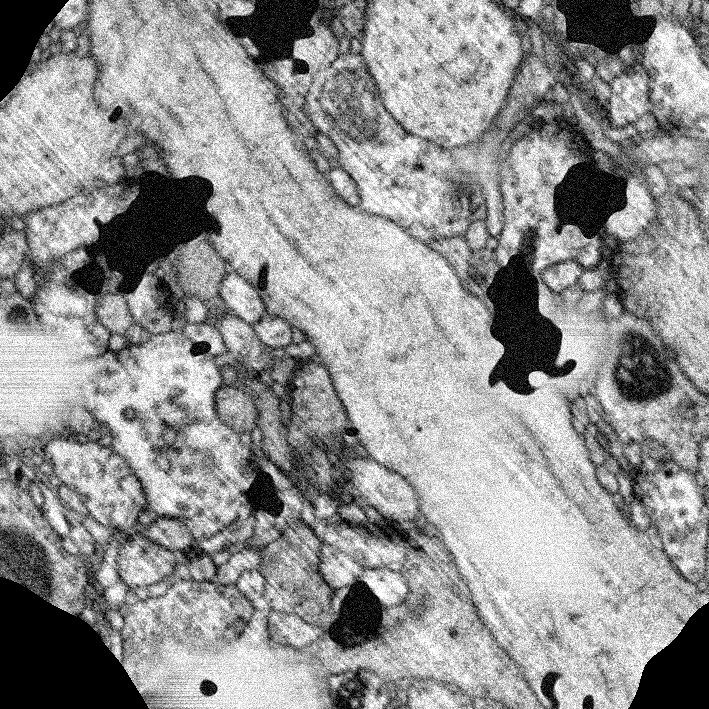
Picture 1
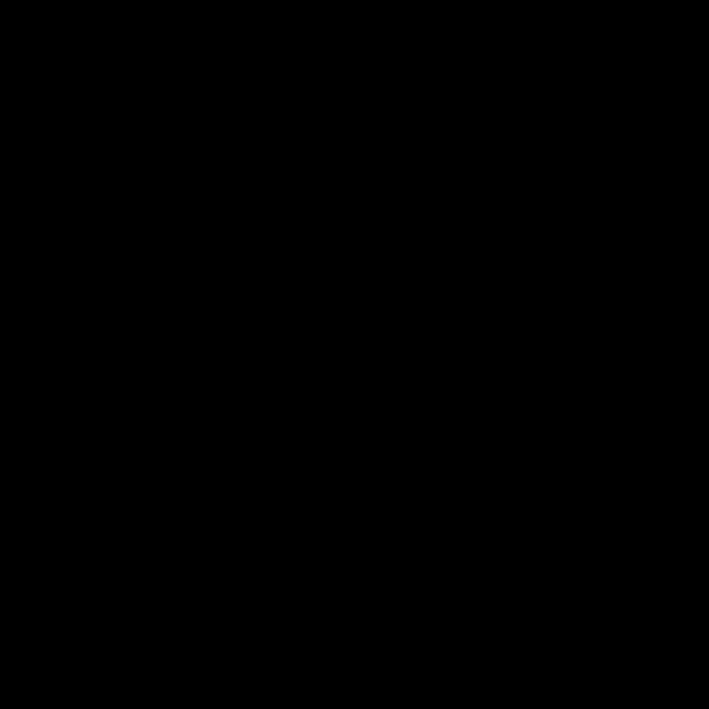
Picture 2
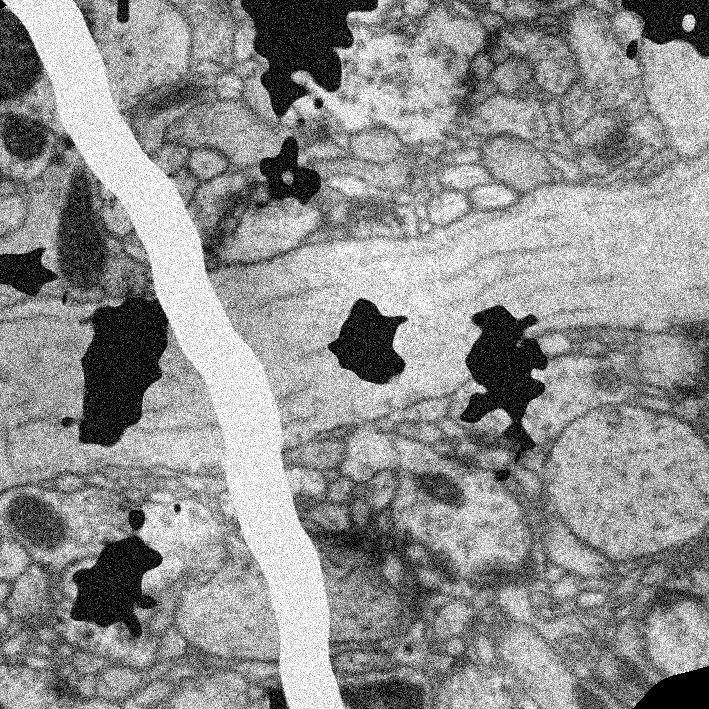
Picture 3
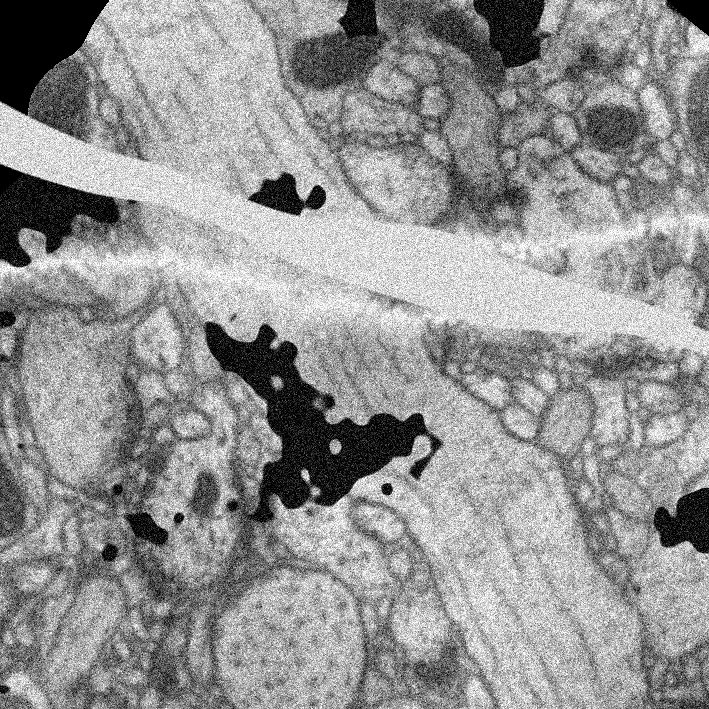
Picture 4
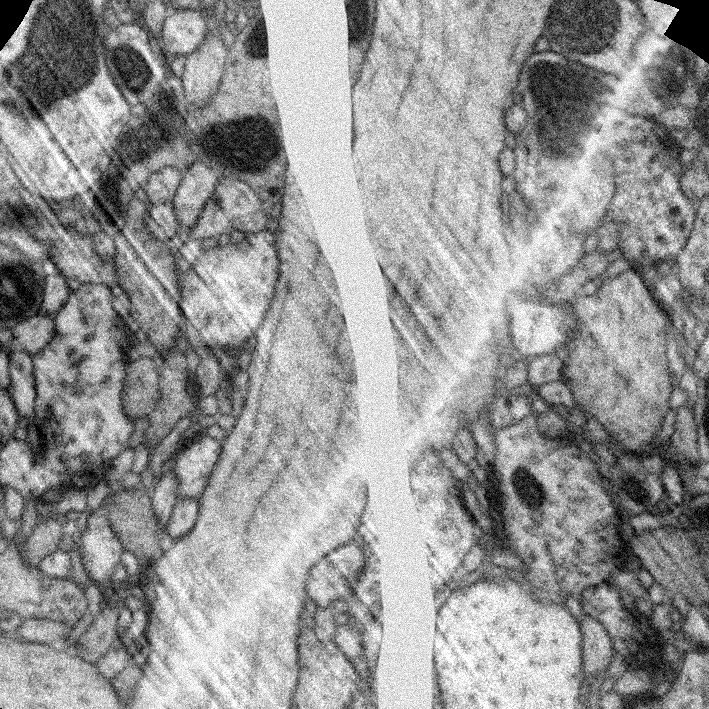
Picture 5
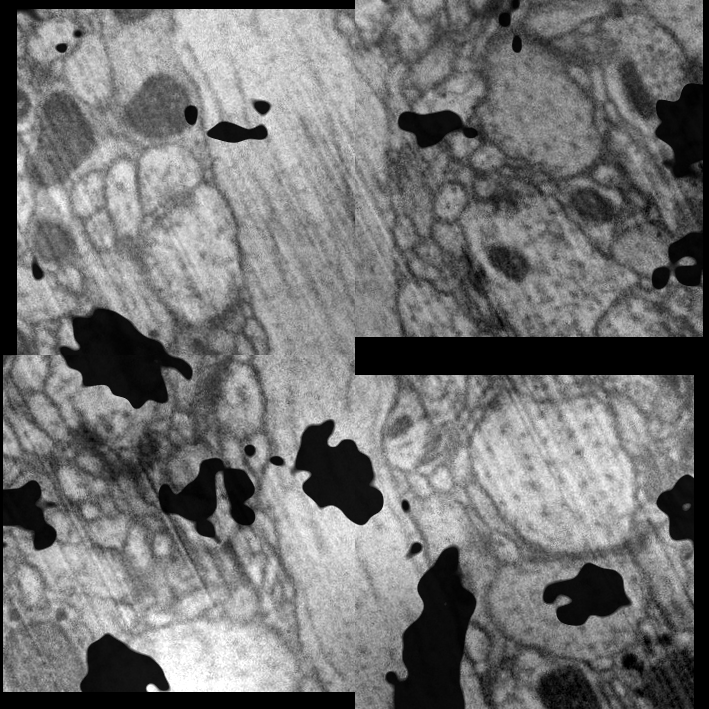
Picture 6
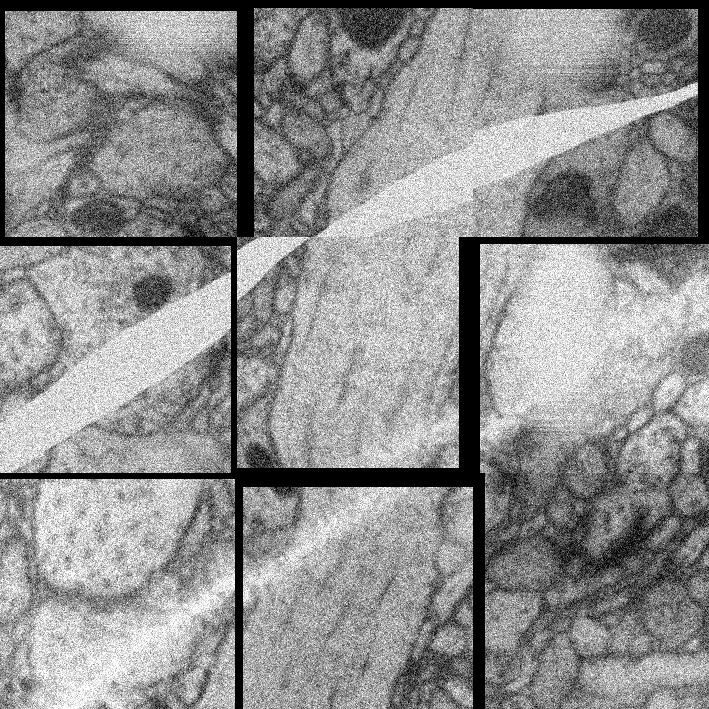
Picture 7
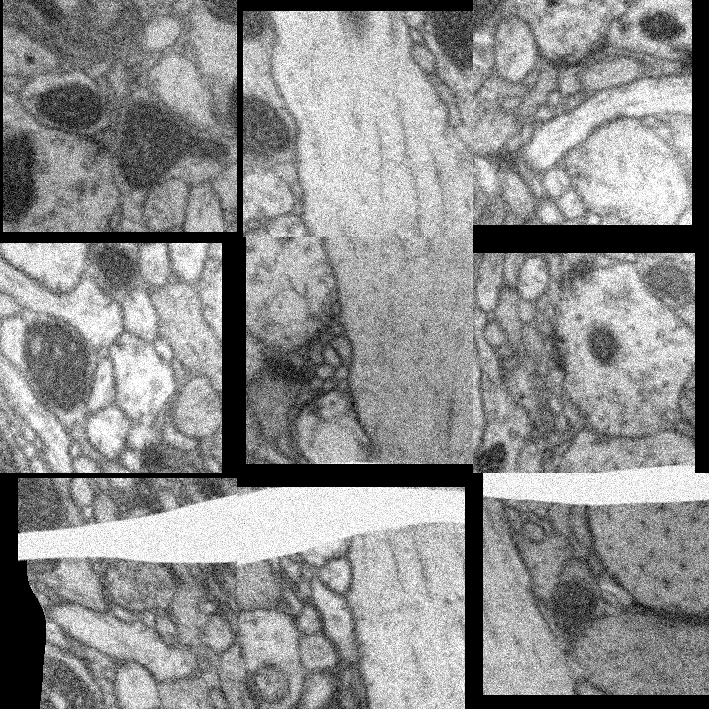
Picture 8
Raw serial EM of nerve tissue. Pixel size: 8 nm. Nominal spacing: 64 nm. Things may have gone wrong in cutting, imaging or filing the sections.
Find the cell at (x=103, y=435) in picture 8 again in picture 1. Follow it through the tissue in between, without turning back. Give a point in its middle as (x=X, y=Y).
(x=172, y=532)

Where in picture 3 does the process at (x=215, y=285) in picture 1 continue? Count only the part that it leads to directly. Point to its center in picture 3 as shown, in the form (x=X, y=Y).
(x=510, y=158)

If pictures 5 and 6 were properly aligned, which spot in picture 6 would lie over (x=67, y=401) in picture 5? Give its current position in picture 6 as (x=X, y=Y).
(x=89, y=404)

